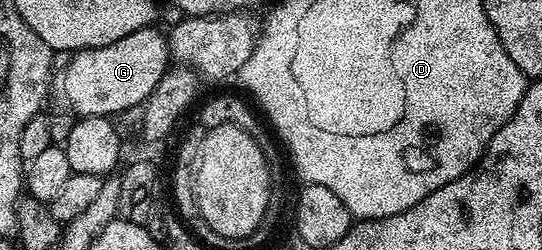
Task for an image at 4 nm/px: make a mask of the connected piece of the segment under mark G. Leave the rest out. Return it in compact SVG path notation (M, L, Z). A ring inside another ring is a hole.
M156 26L139 28L126 38L118 38L118 42L110 42L110 46L74 52L72 61L62 72L67 107L77 117L114 117L130 106L144 104L169 68L168 38Z

